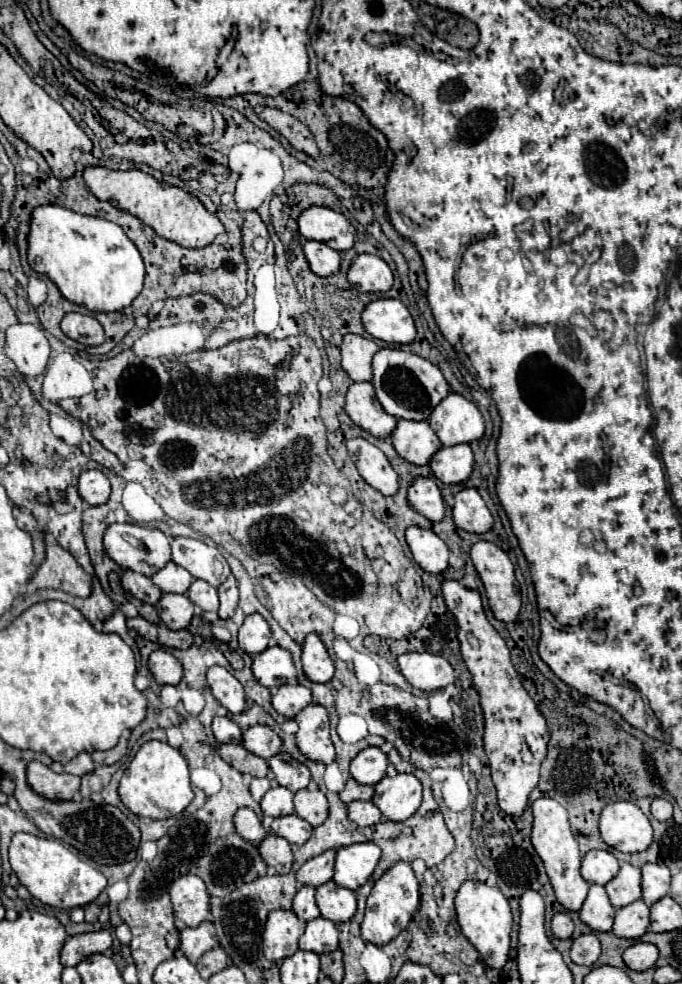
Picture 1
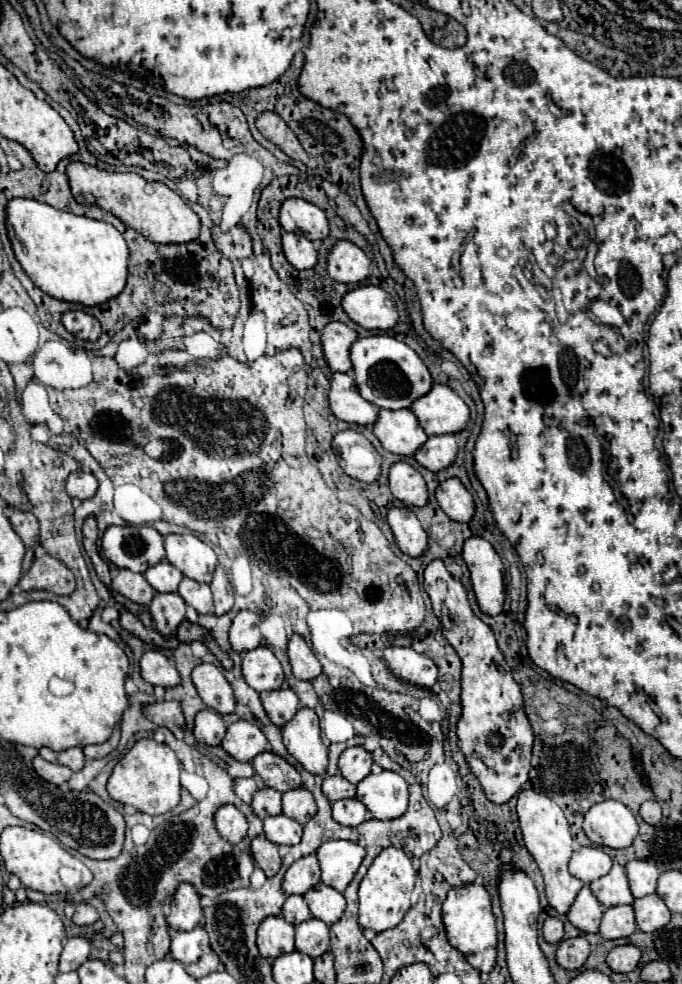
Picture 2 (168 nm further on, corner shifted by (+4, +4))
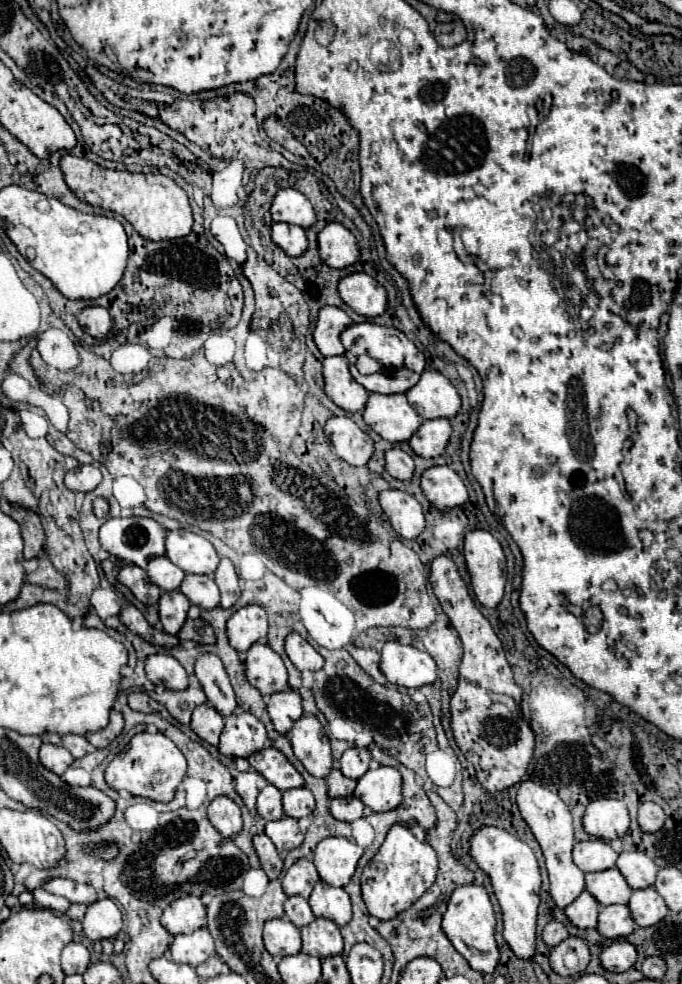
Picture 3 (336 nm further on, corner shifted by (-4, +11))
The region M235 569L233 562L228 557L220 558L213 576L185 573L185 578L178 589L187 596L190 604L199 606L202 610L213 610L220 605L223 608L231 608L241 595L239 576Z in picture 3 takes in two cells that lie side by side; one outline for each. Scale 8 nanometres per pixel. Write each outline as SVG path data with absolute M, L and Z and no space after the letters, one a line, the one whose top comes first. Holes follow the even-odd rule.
M228 557L220 558L219 565L213 575L220 591L220 605L231 608L241 595L239 576L233 562Z
M185 573L180 592L189 599L189 603L202 610L213 610L220 606L220 591L213 576Z

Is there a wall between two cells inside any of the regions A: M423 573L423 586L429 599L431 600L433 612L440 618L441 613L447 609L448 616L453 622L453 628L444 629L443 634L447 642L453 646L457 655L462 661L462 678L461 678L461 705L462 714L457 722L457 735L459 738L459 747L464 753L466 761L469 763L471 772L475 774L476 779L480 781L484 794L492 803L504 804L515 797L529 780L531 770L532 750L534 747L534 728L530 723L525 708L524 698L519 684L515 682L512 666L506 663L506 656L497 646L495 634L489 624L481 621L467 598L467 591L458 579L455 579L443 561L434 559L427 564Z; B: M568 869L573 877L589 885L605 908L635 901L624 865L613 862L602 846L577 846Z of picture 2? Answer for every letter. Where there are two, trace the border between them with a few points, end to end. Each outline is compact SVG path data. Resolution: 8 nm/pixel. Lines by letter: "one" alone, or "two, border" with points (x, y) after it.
A: one
B: two, border (612, 861), (609, 870), (605, 874), (588, 884)

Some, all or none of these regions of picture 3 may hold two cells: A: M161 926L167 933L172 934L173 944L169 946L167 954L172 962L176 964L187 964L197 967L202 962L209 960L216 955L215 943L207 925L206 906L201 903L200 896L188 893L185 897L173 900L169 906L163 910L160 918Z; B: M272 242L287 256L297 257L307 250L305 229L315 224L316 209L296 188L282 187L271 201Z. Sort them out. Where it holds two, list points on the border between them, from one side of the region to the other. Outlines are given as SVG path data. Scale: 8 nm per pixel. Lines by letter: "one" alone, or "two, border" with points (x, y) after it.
A: two, border (205, 927), (199, 927), (190, 933), (181, 933), (173, 936)
B: two, border (272, 221), (299, 225), (304, 229)

